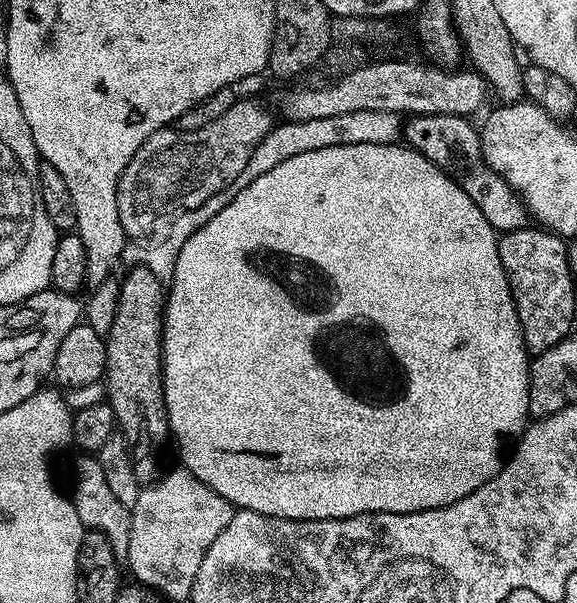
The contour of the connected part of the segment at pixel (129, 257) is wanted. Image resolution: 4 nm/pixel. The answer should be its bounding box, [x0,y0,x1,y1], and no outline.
[121,111,399,278]

